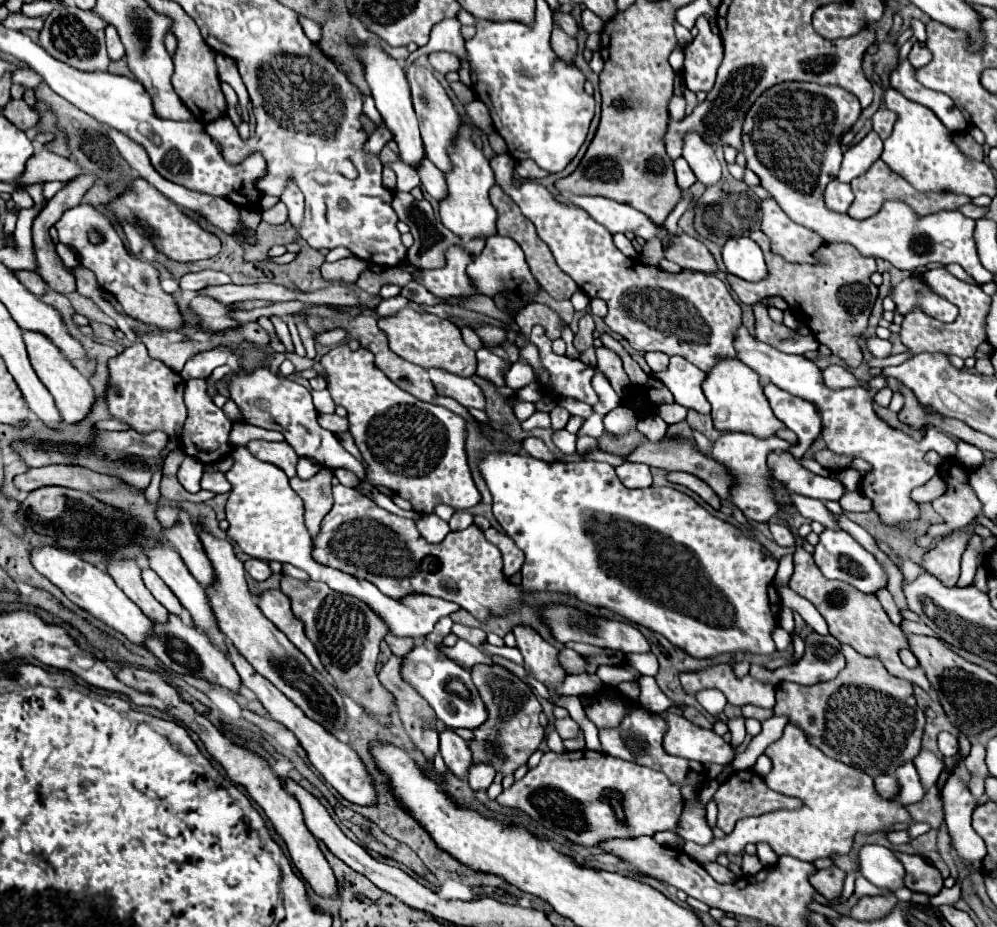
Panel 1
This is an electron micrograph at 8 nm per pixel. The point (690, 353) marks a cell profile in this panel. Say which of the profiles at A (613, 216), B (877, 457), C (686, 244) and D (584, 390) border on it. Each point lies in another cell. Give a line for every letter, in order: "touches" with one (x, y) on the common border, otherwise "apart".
A: touches (590, 216)
B: touches (733, 340)
C: touches (698, 270)
D: apart

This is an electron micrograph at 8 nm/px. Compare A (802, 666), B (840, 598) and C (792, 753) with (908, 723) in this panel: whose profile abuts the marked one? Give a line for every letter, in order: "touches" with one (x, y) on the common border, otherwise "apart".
A: touches (820, 681)
B: touches (881, 663)
C: touches (828, 755)

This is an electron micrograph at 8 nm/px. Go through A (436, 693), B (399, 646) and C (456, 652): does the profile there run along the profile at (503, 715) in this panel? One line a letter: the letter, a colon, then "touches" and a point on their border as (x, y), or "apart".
A: touches (481, 699)
B: apart
C: touches (484, 664)

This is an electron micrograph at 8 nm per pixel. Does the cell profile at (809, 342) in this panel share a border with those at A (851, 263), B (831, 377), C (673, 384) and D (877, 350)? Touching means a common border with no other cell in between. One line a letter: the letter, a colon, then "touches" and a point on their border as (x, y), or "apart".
A: touches (774, 296)
B: apart
C: apart
D: apart

